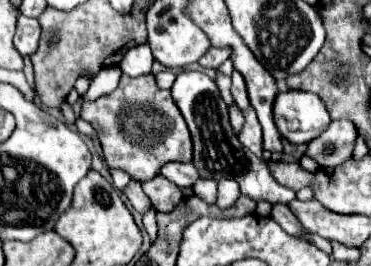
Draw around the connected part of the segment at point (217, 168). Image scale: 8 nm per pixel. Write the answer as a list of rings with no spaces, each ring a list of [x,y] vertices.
[[[196,70],[180,72],[172,86],[172,98],[190,128],[192,142],[194,142],[192,162],[198,168],[200,178],[214,178],[214,180],[234,178],[240,184],[242,194],[250,196],[256,202],[266,200],[270,204],[276,204],[276,202],[290,204],[296,198],[290,188],[282,188],[282,184],[274,182],[274,176],[270,176],[270,168],[262,158],[254,156],[246,146],[240,144],[240,140],[236,138],[236,132],[232,130],[228,122],[228,106],[222,100],[220,90],[212,78]]]

